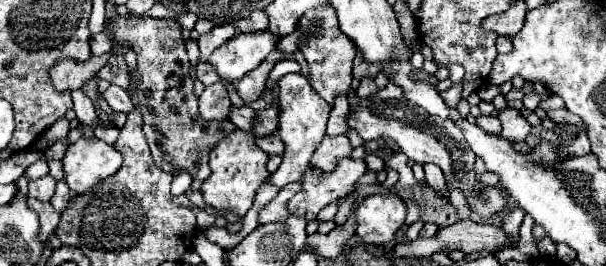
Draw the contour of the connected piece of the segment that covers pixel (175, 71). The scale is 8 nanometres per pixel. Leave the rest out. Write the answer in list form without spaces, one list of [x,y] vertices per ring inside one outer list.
[[[115,16],[107,22],[107,32],[111,38],[123,46],[133,46],[137,52],[137,68],[133,72],[137,92],[139,92],[139,108],[143,114],[143,134],[151,148],[157,168],[177,176],[179,172],[189,172],[195,180],[205,180],[209,176],[209,150],[231,130],[235,130],[229,120],[205,120],[197,110],[197,96],[193,94],[193,80],[189,76],[189,58],[181,38],[181,24],[173,18],[149,18],[149,16]]]

